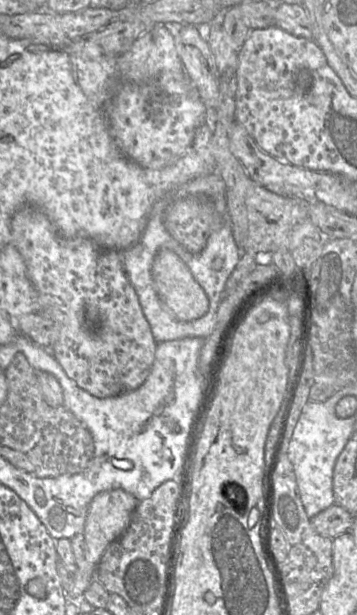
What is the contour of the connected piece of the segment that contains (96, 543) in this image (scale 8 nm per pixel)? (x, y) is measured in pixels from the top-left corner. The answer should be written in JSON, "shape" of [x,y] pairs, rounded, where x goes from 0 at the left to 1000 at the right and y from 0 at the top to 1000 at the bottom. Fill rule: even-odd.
{"shape":[[[311,795],[275,802],[252,816],[235,855],[235,876],[241,883],[241,906],[207,932],[207,946],[196,963],[185,964],[193,974],[224,974],[269,940],[272,919],[297,891],[331,876],[361,855],[367,839],[389,815],[345,795]]]}

